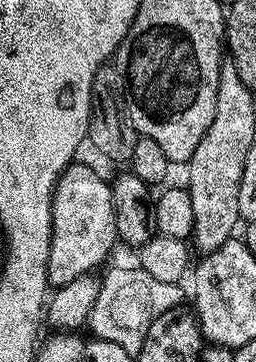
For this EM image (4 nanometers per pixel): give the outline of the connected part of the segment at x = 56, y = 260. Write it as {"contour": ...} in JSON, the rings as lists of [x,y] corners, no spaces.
{"contour":[[[72,163],[65,172],[59,175],[59,182],[55,184],[55,194],[51,200],[51,246],[49,247],[49,263],[47,264],[47,279],[52,286],[58,287],[63,284],[70,283],[78,276],[85,276],[87,274],[94,274],[98,265],[106,259],[111,253],[111,248],[117,245],[117,238],[115,235],[115,200],[111,194],[111,187],[108,178],[103,178],[97,170],[91,165],[79,165],[80,163]]]}

